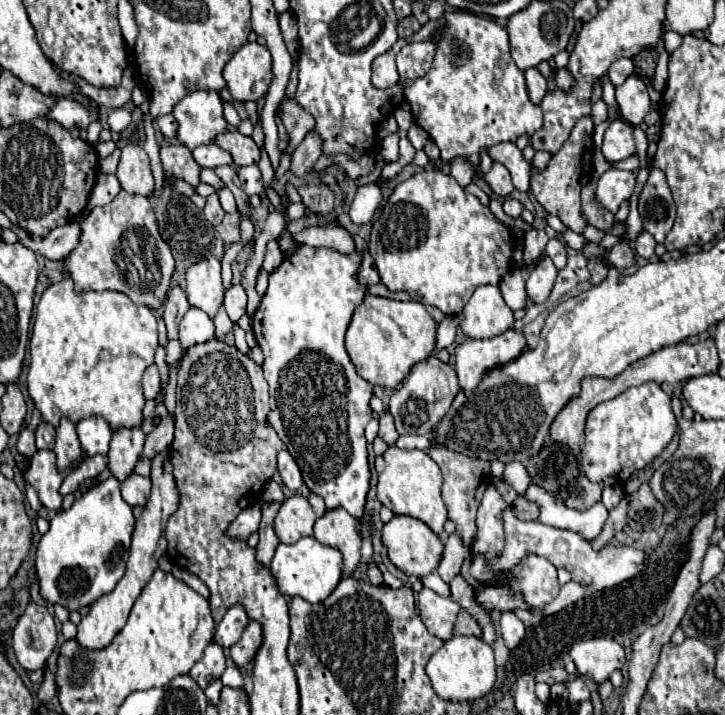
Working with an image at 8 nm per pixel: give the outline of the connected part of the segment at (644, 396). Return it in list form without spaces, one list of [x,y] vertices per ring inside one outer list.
[[[645,382],[637,388],[629,388],[613,400],[597,404],[589,412],[585,424],[585,444],[581,450],[581,468],[591,482],[603,482],[605,486],[623,486],[633,472],[651,464],[665,450],[665,446],[677,432],[679,424],[671,410],[671,398],[663,392],[663,388],[657,382]]]

